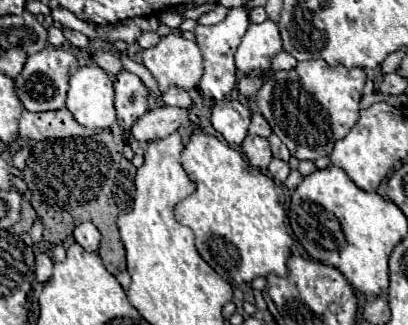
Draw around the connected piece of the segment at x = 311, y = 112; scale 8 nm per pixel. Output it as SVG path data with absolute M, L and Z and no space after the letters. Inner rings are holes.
M324 59L302 61L292 71L276 71L268 77L256 93L256 103L292 157L316 161L328 157L334 143L356 125L364 81L366 73L362 69L330 67Z

